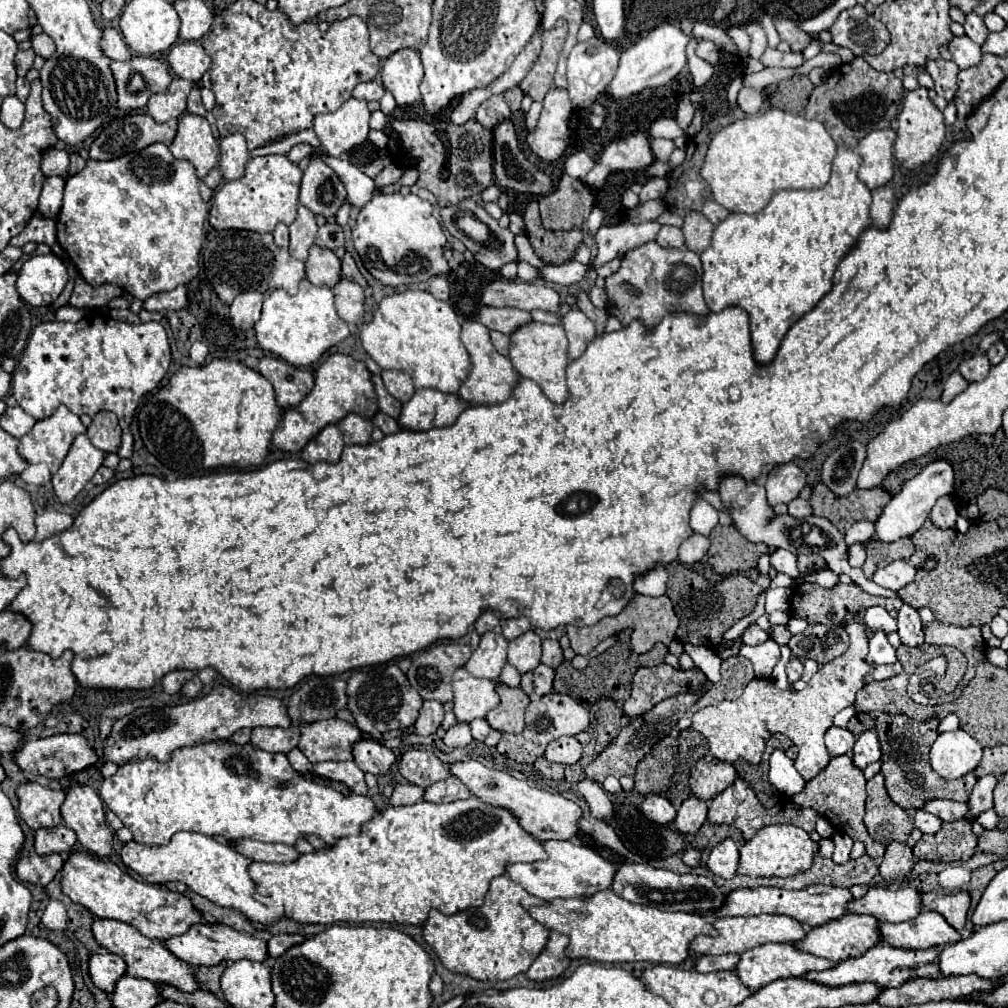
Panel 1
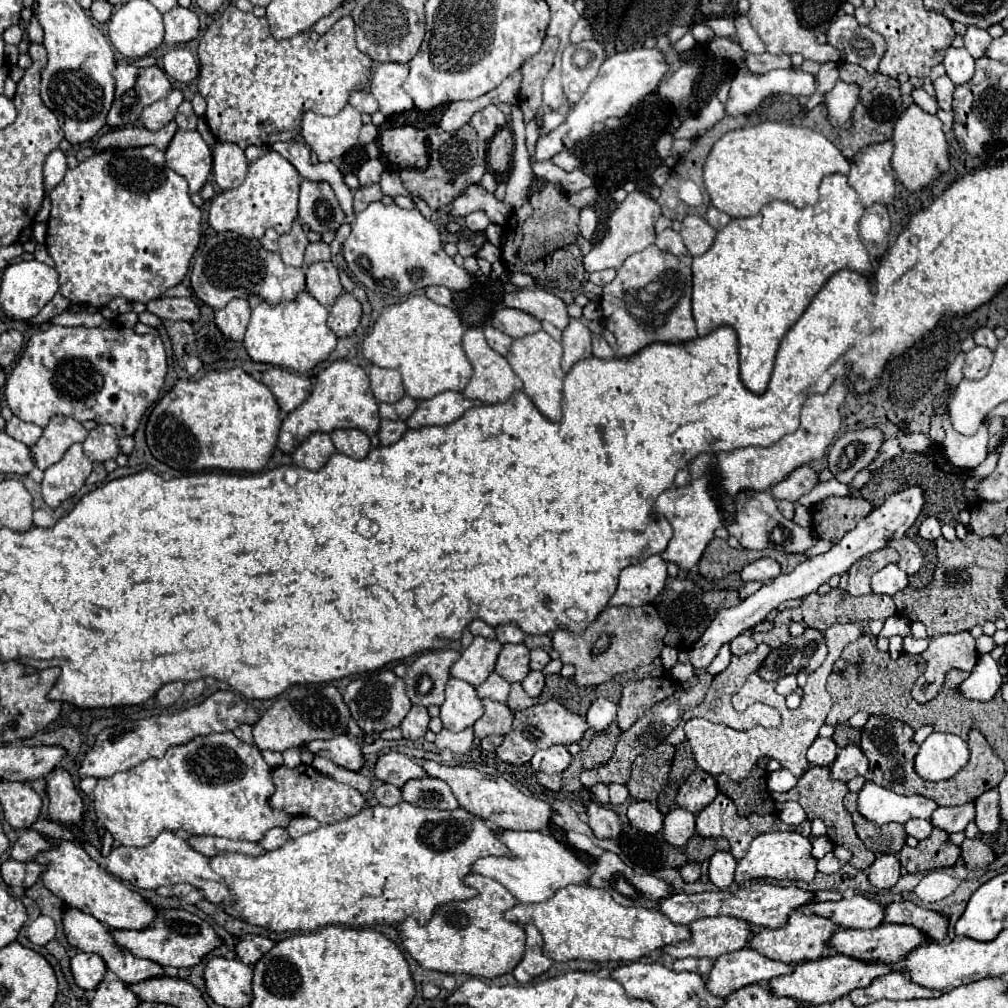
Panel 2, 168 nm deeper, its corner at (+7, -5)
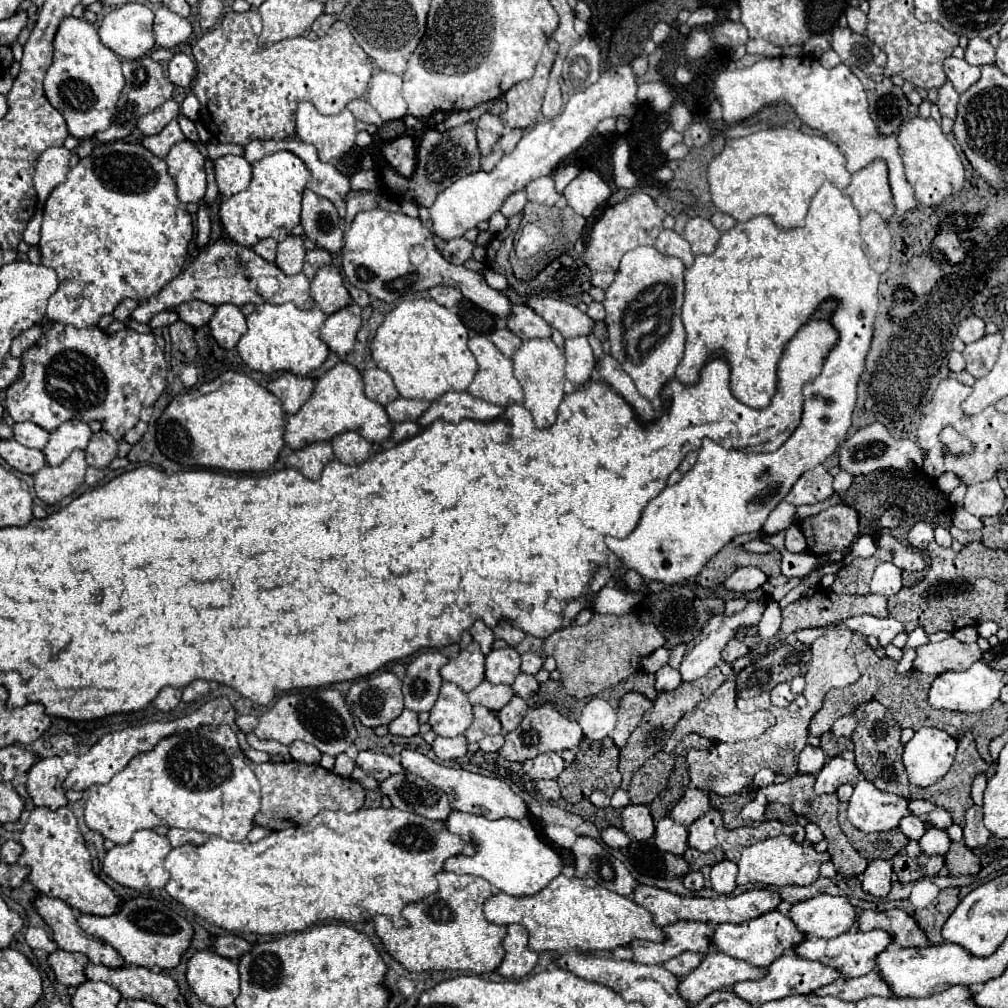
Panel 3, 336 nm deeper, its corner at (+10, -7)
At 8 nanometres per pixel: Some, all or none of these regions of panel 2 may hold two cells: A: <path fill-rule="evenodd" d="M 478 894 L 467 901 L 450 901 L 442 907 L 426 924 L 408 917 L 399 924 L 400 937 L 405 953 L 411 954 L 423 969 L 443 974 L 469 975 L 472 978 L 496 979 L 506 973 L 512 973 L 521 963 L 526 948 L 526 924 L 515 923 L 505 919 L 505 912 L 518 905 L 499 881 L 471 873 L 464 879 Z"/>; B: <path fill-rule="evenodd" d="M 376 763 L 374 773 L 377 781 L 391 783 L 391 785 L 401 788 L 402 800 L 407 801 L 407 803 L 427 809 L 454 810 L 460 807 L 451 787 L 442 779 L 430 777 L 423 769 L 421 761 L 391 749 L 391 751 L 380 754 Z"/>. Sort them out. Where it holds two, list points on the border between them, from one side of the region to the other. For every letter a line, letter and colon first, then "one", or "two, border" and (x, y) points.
A: one
B: two, border (429, 776), (411, 778), (402, 788)

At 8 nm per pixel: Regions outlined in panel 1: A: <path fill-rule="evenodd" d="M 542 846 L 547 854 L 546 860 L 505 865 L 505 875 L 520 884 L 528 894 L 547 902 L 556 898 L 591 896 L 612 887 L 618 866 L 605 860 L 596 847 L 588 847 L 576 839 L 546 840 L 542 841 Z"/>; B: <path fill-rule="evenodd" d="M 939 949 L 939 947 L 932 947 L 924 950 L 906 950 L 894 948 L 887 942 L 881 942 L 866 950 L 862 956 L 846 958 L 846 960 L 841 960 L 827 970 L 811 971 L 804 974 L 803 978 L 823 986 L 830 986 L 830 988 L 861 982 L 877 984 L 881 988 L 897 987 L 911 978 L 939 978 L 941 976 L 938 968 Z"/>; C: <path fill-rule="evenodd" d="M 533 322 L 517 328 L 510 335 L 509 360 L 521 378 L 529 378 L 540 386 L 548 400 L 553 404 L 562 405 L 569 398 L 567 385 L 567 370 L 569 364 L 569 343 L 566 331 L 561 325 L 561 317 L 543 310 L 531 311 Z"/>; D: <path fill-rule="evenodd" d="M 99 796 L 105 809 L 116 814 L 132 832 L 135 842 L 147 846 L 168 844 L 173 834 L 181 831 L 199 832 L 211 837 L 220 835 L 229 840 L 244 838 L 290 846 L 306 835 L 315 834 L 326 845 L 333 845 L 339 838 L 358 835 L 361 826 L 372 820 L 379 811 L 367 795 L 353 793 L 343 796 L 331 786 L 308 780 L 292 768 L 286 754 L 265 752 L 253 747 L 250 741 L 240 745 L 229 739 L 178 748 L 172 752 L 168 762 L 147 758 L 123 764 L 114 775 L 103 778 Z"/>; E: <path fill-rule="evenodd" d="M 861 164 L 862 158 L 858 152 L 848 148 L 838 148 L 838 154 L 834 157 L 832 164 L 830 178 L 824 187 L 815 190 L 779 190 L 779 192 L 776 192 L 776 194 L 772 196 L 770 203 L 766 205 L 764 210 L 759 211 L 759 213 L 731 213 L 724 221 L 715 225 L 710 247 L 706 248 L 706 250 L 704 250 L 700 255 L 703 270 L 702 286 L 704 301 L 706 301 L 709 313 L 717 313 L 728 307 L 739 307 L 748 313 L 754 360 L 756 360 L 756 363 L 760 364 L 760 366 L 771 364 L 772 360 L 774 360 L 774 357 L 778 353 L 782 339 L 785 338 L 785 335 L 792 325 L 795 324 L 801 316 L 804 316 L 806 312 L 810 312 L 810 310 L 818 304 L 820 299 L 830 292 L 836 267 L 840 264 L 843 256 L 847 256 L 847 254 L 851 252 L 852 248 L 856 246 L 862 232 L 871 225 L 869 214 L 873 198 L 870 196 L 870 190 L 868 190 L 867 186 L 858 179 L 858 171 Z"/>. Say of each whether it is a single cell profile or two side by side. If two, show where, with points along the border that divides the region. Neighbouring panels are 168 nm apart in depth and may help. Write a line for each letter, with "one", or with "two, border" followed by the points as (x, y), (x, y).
A: one
B: one
C: two, border (533, 321), (547, 323), (560, 325)
D: one
E: one

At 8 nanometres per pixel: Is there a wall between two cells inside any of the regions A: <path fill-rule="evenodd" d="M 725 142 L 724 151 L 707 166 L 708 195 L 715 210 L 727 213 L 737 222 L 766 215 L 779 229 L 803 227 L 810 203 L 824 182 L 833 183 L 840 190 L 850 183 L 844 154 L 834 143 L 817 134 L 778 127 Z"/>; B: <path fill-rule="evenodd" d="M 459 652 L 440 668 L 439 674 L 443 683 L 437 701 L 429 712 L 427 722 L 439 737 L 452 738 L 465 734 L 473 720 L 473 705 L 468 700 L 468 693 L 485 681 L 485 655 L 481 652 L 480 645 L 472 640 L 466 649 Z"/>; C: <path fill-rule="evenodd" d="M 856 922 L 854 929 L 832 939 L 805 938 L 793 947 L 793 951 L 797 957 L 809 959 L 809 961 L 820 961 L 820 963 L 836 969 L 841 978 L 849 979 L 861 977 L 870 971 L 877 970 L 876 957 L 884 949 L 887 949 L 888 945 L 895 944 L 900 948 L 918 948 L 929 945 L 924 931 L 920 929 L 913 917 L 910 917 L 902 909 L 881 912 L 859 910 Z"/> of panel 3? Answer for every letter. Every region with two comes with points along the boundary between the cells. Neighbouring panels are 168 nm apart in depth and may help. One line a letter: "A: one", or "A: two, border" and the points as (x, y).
A: one
B: two, border (443, 682), (454, 682), (467, 694)
C: two, border (854, 928), (863, 931), (881, 928), (891, 938), (892, 943)

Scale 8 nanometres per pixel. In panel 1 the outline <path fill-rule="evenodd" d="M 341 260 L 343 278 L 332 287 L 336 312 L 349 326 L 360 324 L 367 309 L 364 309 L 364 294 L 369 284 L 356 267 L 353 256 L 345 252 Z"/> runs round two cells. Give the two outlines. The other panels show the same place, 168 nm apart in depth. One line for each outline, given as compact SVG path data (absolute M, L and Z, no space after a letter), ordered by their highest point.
M345 252L341 260L342 275L349 280L354 280L358 285L362 286L362 289L368 290L369 284L366 282L366 278L360 273L360 270L356 267L353 256L348 252Z
M343 277L338 284L332 287L336 312L349 326L360 324L367 309L364 309L364 294L367 290L362 289L354 280Z

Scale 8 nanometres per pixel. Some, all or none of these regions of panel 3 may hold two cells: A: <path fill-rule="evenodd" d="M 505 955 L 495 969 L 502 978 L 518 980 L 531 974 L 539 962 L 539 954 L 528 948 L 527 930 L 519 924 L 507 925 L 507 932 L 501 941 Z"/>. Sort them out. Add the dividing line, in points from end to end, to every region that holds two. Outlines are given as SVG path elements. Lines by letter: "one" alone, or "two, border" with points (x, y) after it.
A: one

